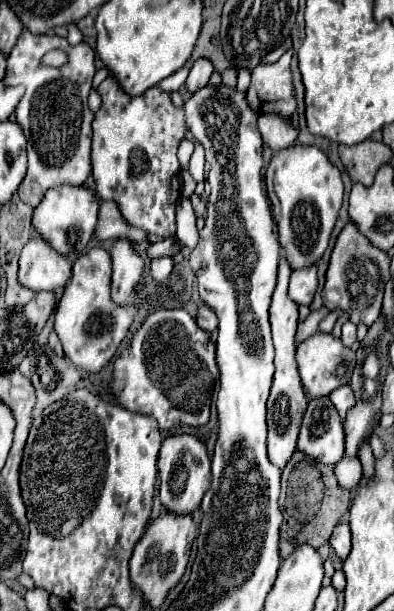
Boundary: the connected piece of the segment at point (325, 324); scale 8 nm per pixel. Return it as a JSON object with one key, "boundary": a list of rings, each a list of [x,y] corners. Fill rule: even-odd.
{"boundary":[[[341,309],[331,311],[331,313],[321,321],[319,331],[323,331],[323,333],[333,333],[333,327],[335,327],[335,323],[339,321],[339,317],[341,317],[341,315],[343,315],[343,311],[341,311]]]}

